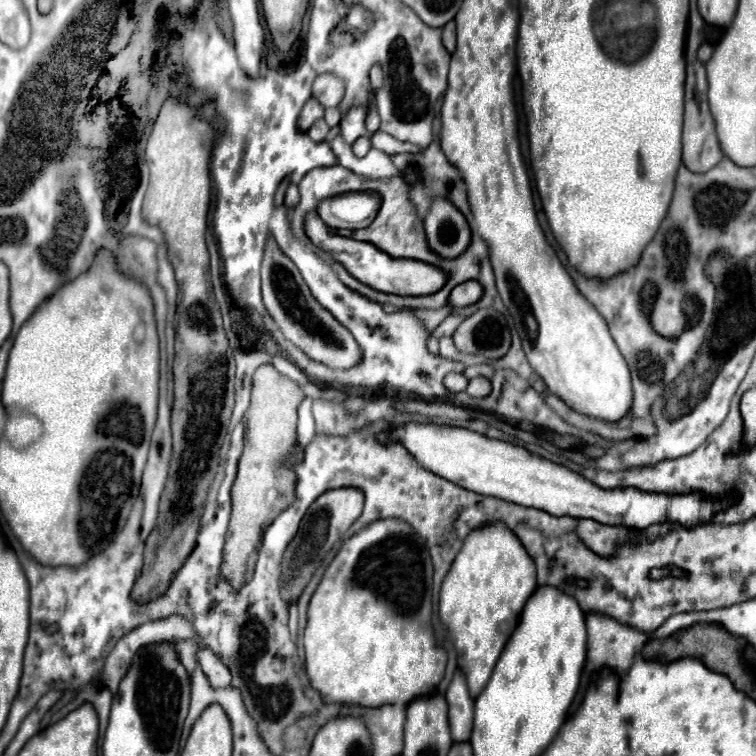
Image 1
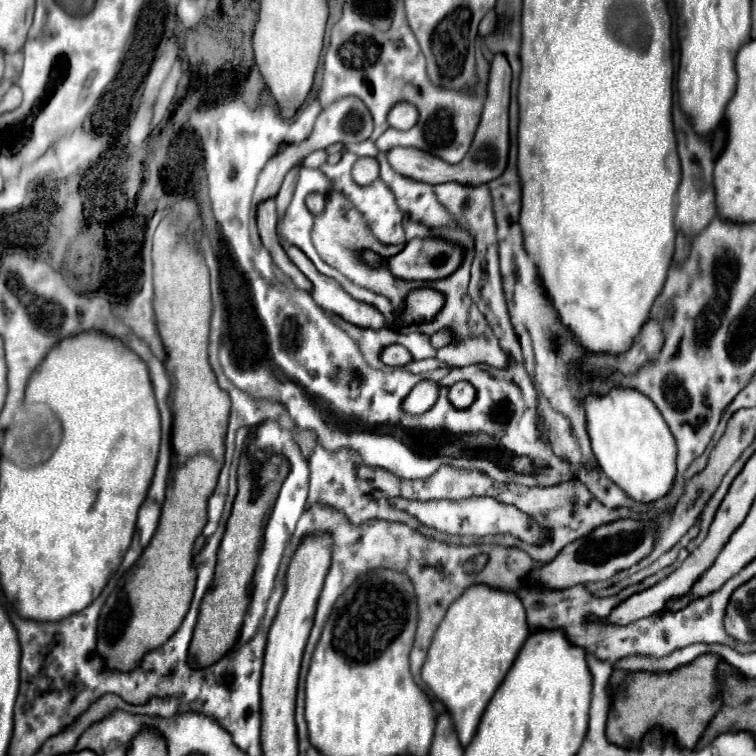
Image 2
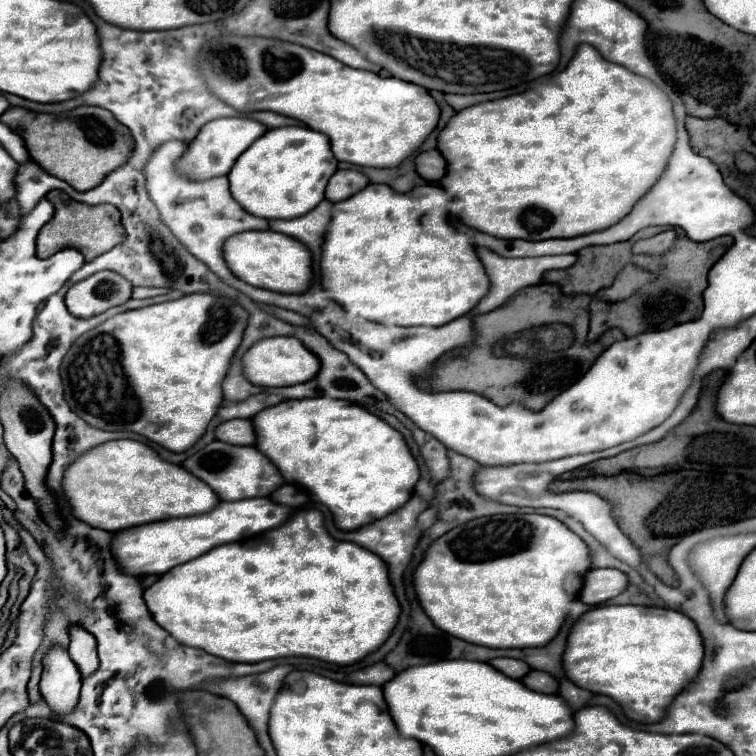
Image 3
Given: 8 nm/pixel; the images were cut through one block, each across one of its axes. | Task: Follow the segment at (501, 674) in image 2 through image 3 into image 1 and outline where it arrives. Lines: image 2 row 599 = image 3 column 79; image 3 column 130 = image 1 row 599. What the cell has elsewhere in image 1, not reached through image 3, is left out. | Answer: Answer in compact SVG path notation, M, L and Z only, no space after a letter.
M488 522L466 536L442 582L438 612L454 642L458 666L466 674L472 698L488 684L496 660L512 636L526 600L536 588L534 560L504 522Z

